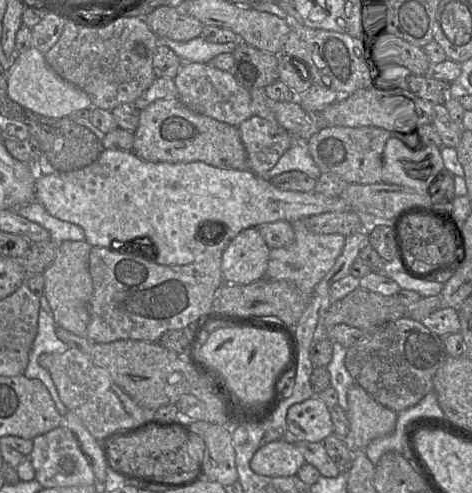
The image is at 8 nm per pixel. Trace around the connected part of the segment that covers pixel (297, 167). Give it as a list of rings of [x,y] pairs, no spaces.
[[[298,140],[285,152],[272,169],[260,176],[270,180],[289,171],[300,171],[318,180],[321,172],[311,157],[306,142]]]

